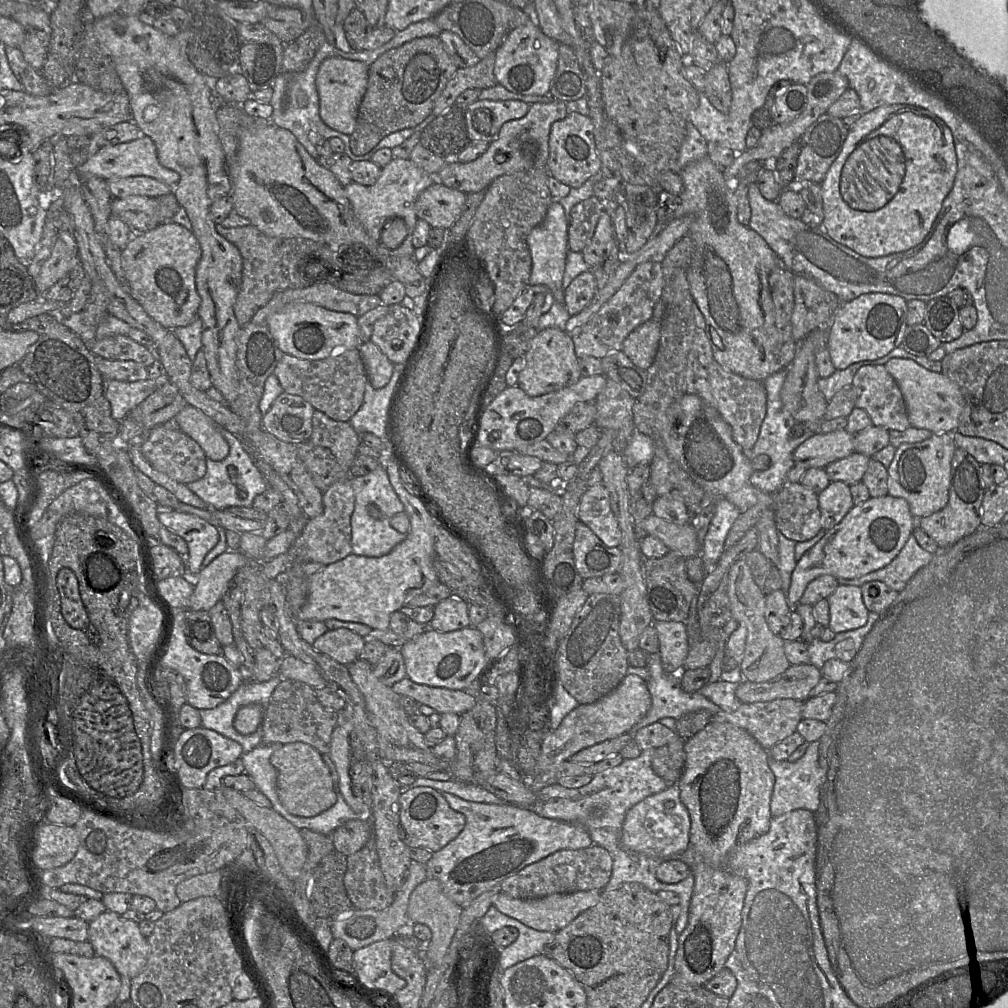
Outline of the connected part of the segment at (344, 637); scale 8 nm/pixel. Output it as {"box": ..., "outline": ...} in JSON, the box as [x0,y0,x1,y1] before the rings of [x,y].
{"box":[312,628,365,665],"outline":[[[338,628],[327,630],[312,646],[335,661],[348,665],[361,657],[365,641],[365,638],[347,628]]]}

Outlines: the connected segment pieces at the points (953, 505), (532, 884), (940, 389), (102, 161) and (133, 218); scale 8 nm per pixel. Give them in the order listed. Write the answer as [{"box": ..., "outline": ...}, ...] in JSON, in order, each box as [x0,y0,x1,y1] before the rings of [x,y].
[{"box":[917,448,988,549],"outline":[[[956,448],[951,461],[949,499],[941,510],[917,519],[917,525],[940,549],[946,549],[982,527],[981,505],[988,488],[982,476],[982,464],[962,448]]]},{"box":[500,845,612,899],"outline":[[[599,845],[577,850],[560,850],[505,879],[500,884],[500,891],[512,898],[537,899],[555,893],[602,890],[610,881],[612,869],[611,854]]]},{"box":[885,358,964,434],"outline":[[[891,358],[885,367],[901,390],[911,426],[929,430],[933,434],[957,431],[964,398],[954,381],[941,372],[930,371],[909,359]]]},{"box":[73,135,180,187],"outline":[[[145,135],[130,142],[99,148],[74,171],[73,182],[77,185],[78,177],[81,175],[95,175],[106,181],[132,176],[147,176],[171,187],[175,187],[180,179],[177,172],[160,164],[153,140]]]},{"box":[111,196,159,233],"outline":[[[128,196],[113,198],[111,214],[120,218],[138,233],[149,231],[159,224],[159,205],[157,197]]]}]

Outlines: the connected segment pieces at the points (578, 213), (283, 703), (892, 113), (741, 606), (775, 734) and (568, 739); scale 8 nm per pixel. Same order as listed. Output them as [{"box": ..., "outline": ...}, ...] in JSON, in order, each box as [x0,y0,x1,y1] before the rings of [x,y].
[{"box":[568,195,605,252],"outline":[[[592,195],[571,209],[568,220],[568,248],[581,252],[594,234],[600,214],[605,204]]]},{"box":[261,679,339,755],"outline":[[[283,679],[265,708],[261,744],[303,742],[322,755],[329,754],[332,734],[338,723],[339,712],[325,708],[317,699],[314,688],[300,681]]]},{"box":[820,104,957,258],"outline":[[[896,104],[881,106],[870,112],[862,113],[859,120],[848,129],[848,135],[839,155],[831,164],[820,184],[824,212],[821,227],[836,242],[847,246],[865,257],[875,258],[910,250],[921,244],[930,233],[942,204],[952,189],[956,173],[957,159],[951,131],[941,120],[927,110],[909,105]]]},{"box":[727,559,791,682],"outline":[[[745,559],[736,561],[731,567],[727,592],[732,617],[738,621],[739,625],[744,625],[747,629],[746,646],[741,657],[741,671],[744,680],[766,682],[777,677],[791,665],[785,655],[786,641],[770,630],[765,619],[766,595],[754,581]]]},{"box":[713,699,804,749],"outline":[[[775,699],[767,702],[743,703],[734,712],[719,711],[713,715],[717,722],[727,722],[746,730],[763,748],[771,749],[786,737],[797,731],[802,718],[804,701]]]},{"box":[535,674,652,773],"outline":[[[627,674],[609,694],[596,702],[580,704],[566,715],[557,729],[545,733],[535,773],[546,771],[569,760],[585,748],[627,733],[647,714],[651,704],[652,699],[646,681],[638,675]]]}]

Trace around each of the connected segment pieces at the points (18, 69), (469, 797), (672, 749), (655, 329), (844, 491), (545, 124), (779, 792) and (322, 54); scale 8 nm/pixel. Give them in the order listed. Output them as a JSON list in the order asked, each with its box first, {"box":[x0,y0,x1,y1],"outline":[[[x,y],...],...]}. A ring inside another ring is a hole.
[{"box":[5,46,53,96],"outline":[[[6,46],[5,52],[10,68],[23,86],[24,92],[34,96],[47,96],[51,94],[53,88],[39,71],[25,61],[18,47]]]},{"box":[403,777,511,805],"outline":[[[418,777],[414,783],[403,788],[430,787],[437,791],[444,791],[453,794],[463,800],[487,804],[505,805],[511,804],[498,798],[493,793],[474,783],[463,783],[452,779],[450,781],[439,781],[428,778]]]},{"box":[652,737,686,784],"outline":[[[679,737],[662,747],[656,748],[652,759],[653,771],[668,783],[677,784],[682,776],[686,754],[685,740]]]},{"box":[621,320,660,369],"outline":[[[647,320],[635,328],[623,341],[621,351],[641,369],[652,364],[660,340],[660,322]]]},{"box":[818,481,854,530],"outline":[[[831,481],[818,494],[822,528],[829,530],[837,525],[854,506],[850,486],[842,481]]]},{"box":[433,99,567,195],"outline":[[[558,99],[547,103],[530,104],[524,117],[508,121],[501,126],[496,138],[490,142],[488,149],[480,157],[467,163],[446,161],[438,174],[433,176],[445,186],[468,195],[485,191],[493,180],[502,175],[531,168],[547,168],[552,124],[564,119],[567,114],[566,102]]]},{"box":[768,741,823,817],"outline":[[[820,741],[809,743],[805,754],[795,762],[778,761],[769,755],[768,765],[775,776],[775,783],[770,802],[773,817],[780,816],[795,809],[817,811],[823,784],[823,769],[819,765]]]},{"box":[270,41,413,161],"outline":[[[325,41],[316,54],[307,65],[307,67],[296,73],[281,72],[272,85],[273,95],[270,101],[270,105],[273,108],[273,113],[270,117],[270,121],[280,127],[289,130],[297,139],[297,141],[306,149],[306,151],[316,160],[320,156],[317,154],[317,145],[323,143],[330,138],[339,138],[344,144],[344,151],[352,161],[368,161],[371,160],[373,154],[382,148],[394,148],[402,144],[413,133],[413,128],[407,128],[396,131],[384,137],[370,152],[362,156],[356,156],[352,153],[350,148],[350,138],[348,135],[338,132],[328,127],[321,119],[319,114],[319,96],[316,88],[316,76],[321,63],[329,57],[338,56],[345,58],[335,53],[335,47],[331,46]],[[300,92],[304,92],[308,97],[308,102],[305,106],[300,106],[298,103],[298,95]]]}]

